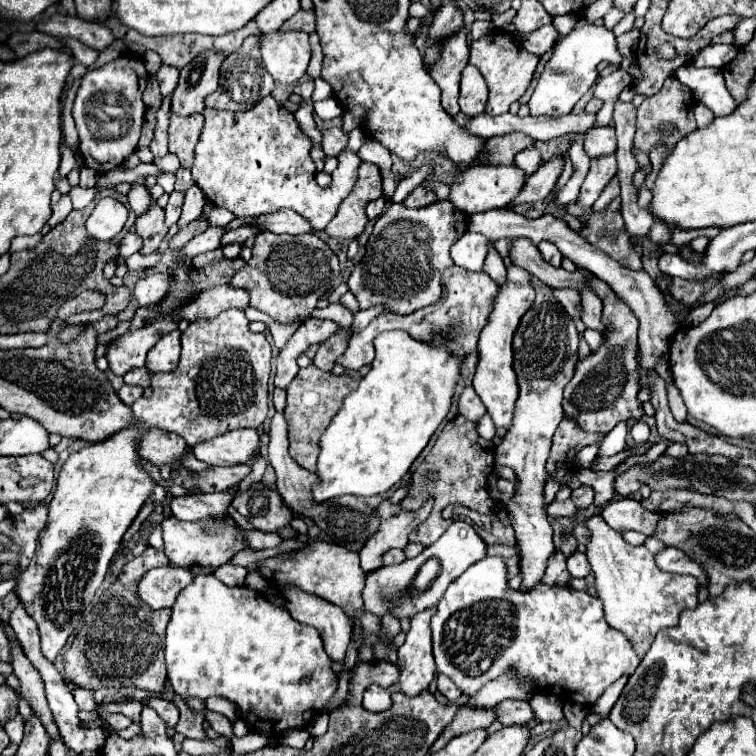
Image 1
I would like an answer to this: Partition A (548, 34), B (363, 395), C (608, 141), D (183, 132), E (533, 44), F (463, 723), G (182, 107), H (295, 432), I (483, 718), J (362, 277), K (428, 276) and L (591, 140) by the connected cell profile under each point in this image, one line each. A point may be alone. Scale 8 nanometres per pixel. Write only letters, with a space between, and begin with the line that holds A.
A E
B
C L
D
F I
G
H
J K

